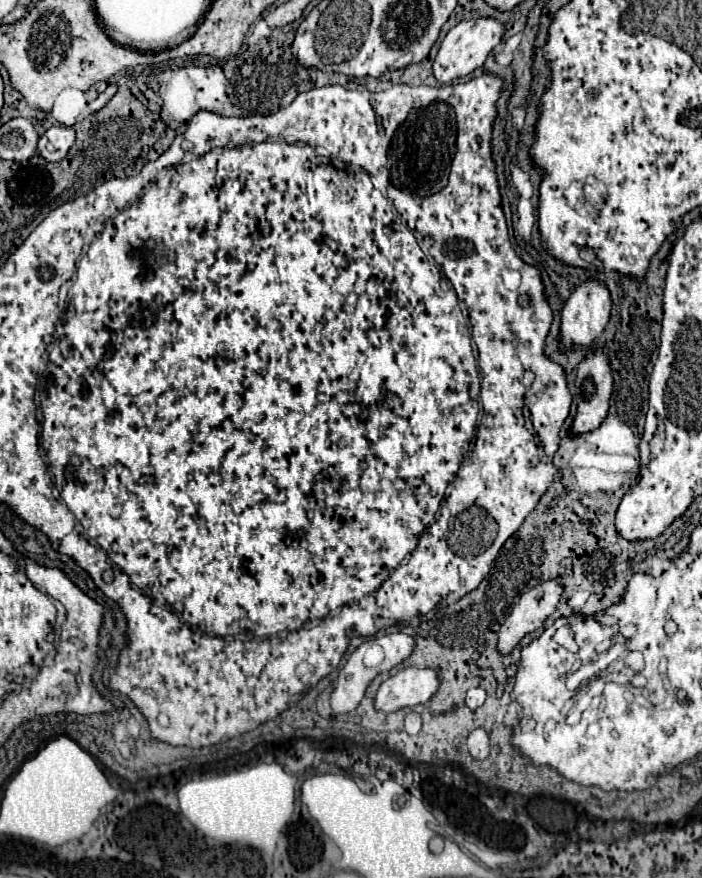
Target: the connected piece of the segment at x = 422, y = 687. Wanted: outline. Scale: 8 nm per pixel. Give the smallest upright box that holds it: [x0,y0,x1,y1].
[375,669,439,713]

